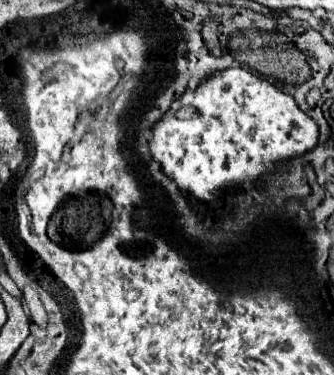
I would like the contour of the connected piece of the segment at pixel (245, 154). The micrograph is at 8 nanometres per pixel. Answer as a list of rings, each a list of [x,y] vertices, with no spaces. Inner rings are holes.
[[[229,68],[205,80],[193,94],[187,90],[155,124],[151,154],[165,174],[195,200],[221,204],[227,188],[251,186],[263,172],[275,170],[275,162],[315,148],[317,138],[317,124],[297,108],[291,96],[249,70]],[[181,106],[193,106],[197,114],[189,120],[175,120]]]

